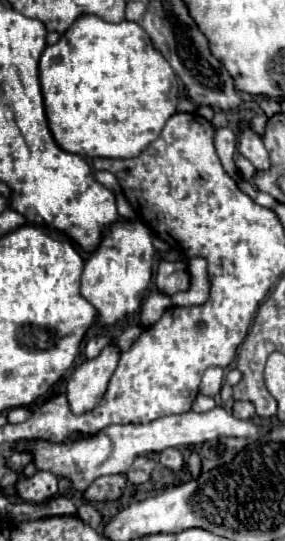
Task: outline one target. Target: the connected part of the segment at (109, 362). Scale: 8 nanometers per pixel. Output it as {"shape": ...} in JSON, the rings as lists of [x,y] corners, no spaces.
{"shape":[[[115,346],[105,348],[97,358],[83,362],[67,384],[67,400],[73,414],[91,412],[103,398],[107,384],[117,368],[119,350]]]}

